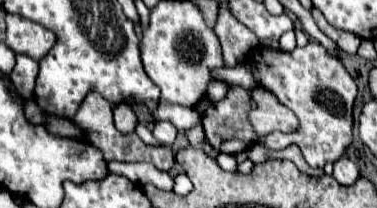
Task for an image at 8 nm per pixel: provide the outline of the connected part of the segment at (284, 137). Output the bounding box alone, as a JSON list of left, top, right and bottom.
[251,42,357,168]

